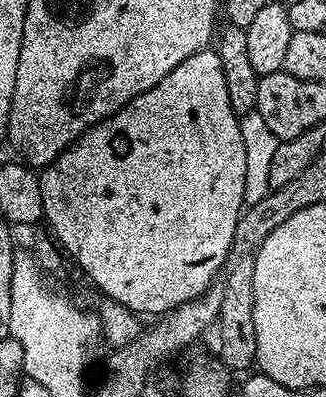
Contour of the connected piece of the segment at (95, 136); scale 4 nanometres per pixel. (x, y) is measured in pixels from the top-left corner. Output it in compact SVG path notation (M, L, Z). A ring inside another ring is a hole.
M208 48L206 50L198 50L193 56L189 56L189 60L181 60L181 64L177 64L177 68L173 68L173 72L169 72L169 76L165 76L165 80L161 80L153 88L149 88L149 92L141 92L141 96L137 96L133 100L129 100L129 104L125 104L113 116L109 116L105 120L101 120L97 125L91 126L83 135L73 143L67 146L65 152L61 152L55 157L53 162L48 166L42 167L41 173L38 175L41 188L41 201L44 205L43 218L46 225L51 227L52 232L57 236L57 240L63 245L68 254L71 255L74 265L79 266L85 273L91 277L91 282L106 296L110 301L119 302L126 310L134 310L140 316L158 316L167 310L177 308L181 304L185 304L189 300L193 300L197 296L201 296L201 292L205 292L216 281L217 275L224 269L224 263L227 255L231 253L235 246L235 229L237 228L237 220L241 211L244 209L245 203L245 140L241 140L241 128L239 127L240 115L233 112L233 108L229 104L229 92L225 89L225 72L221 72L221 56L218 49Z

